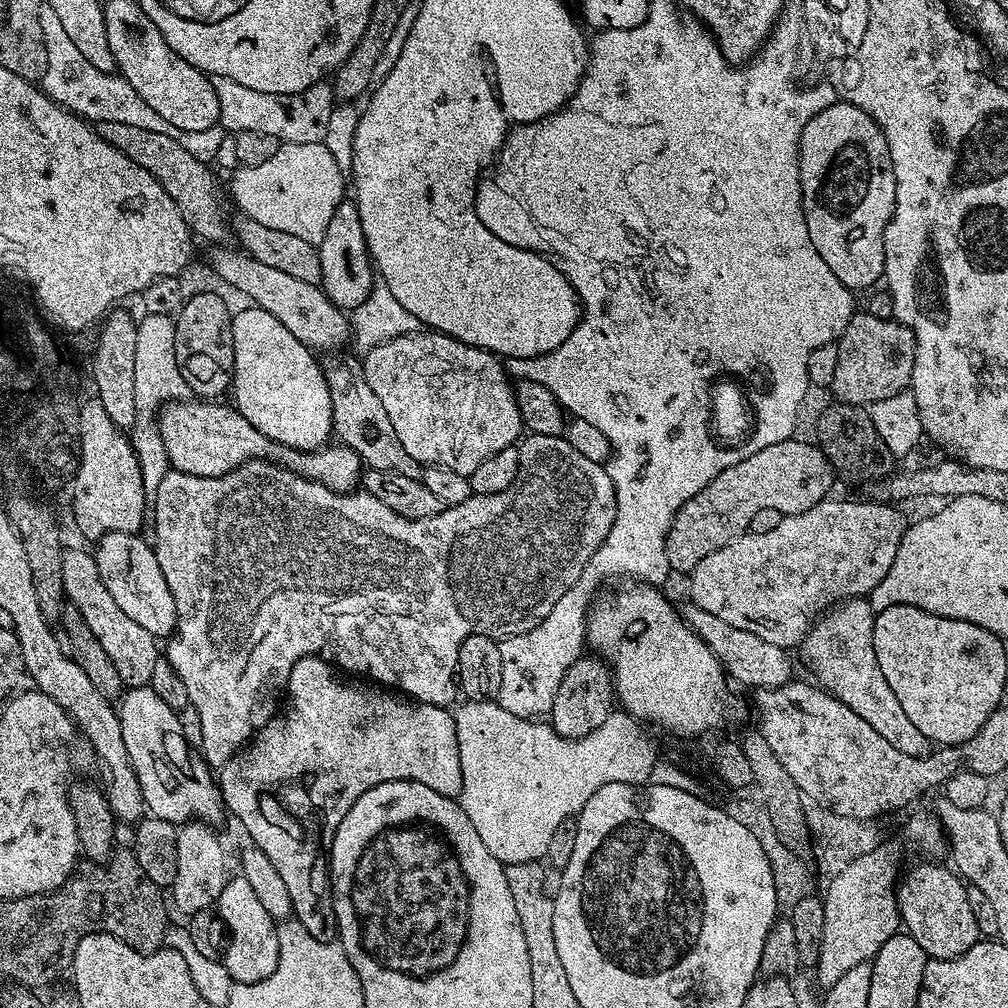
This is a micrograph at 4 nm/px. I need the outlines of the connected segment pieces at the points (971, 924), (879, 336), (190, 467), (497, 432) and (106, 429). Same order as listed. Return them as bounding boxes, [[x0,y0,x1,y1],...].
[[896,864,982,960],[830,311,916,406],[158,398,362,492],[362,330,524,477],[71,398,144,542]]

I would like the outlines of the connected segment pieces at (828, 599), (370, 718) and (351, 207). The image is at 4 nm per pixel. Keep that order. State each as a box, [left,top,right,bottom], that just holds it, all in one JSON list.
[[688,498,909,650],[218,656,462,934],[318,198,374,310]]

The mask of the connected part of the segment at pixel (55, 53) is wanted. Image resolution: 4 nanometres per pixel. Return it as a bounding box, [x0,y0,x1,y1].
[40,2,226,162]

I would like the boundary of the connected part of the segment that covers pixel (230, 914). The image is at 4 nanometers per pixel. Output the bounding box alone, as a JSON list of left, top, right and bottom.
[216,875,281,985]

